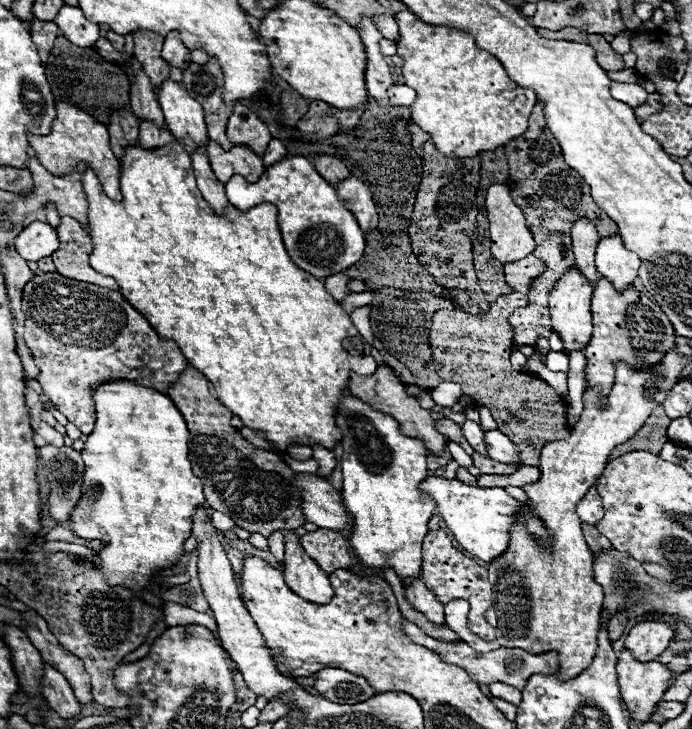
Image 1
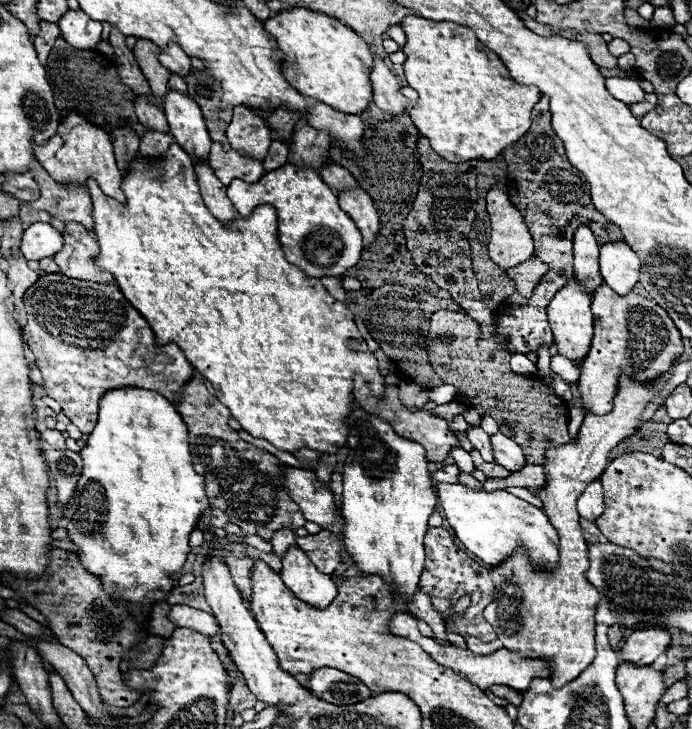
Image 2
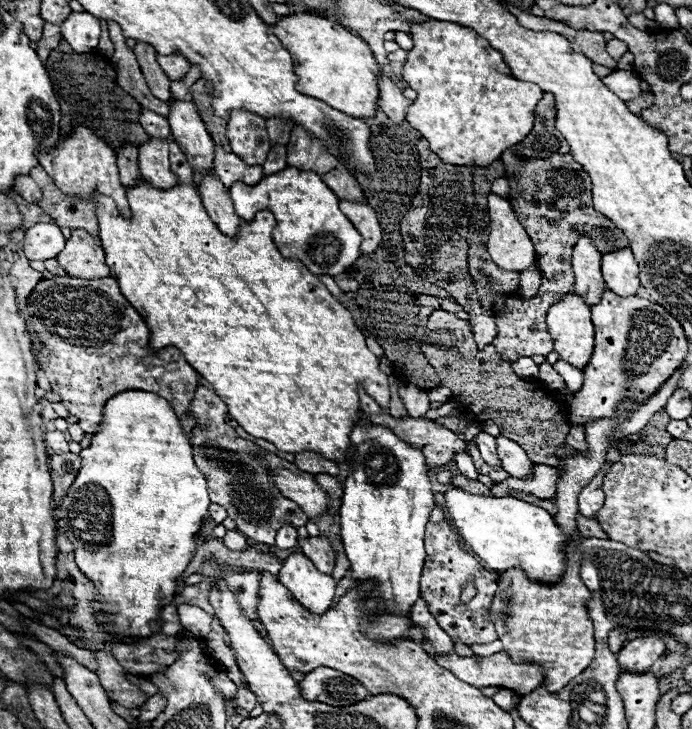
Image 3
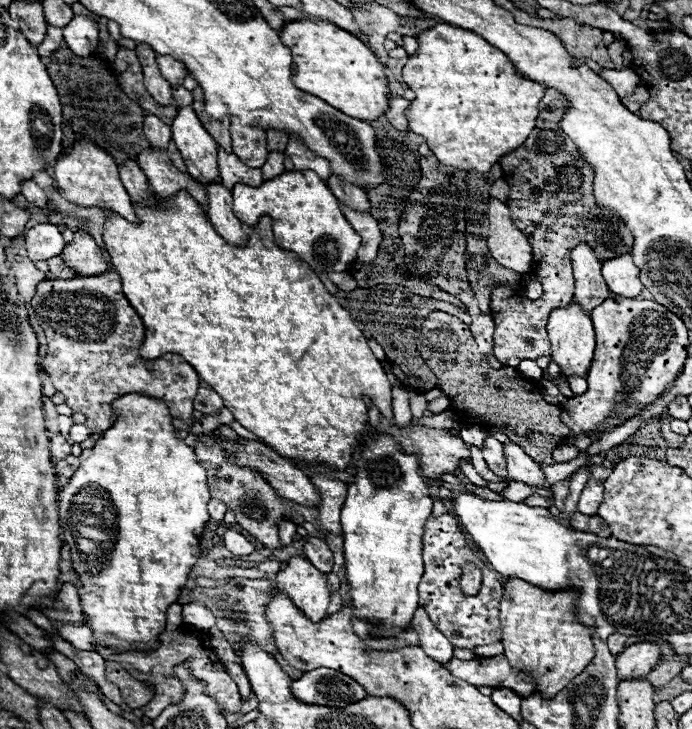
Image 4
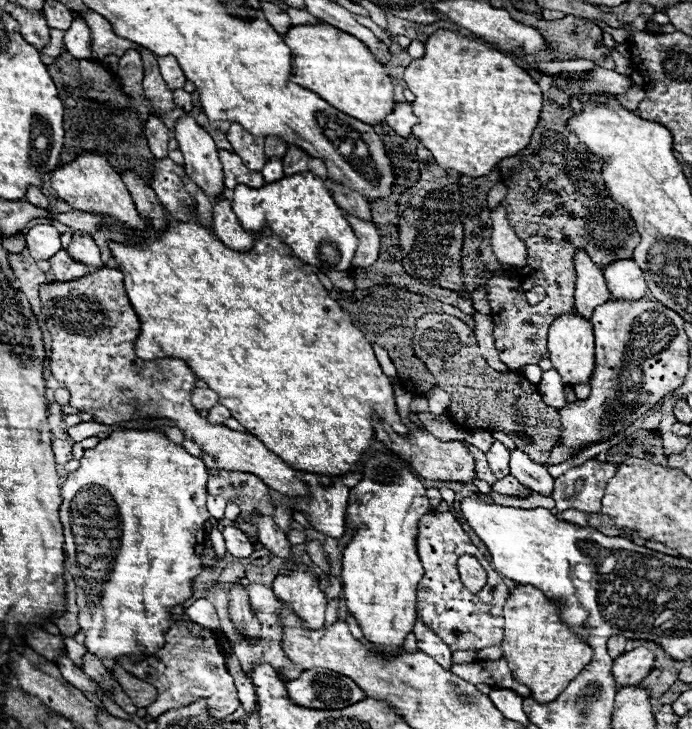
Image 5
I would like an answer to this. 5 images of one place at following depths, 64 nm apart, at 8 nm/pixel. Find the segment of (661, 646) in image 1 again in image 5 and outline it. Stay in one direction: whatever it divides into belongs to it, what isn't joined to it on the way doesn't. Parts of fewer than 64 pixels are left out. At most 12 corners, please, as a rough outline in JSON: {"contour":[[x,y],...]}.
{"contour":[[634,648],[614,660],[618,688],[640,684],[654,664],[648,648]]}

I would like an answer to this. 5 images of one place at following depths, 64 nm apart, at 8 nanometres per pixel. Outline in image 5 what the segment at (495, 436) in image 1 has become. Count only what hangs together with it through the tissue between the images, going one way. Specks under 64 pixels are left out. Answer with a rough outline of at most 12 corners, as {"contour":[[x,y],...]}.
{"contour":[[510,452],[510,474],[542,496],[552,496],[546,466]]}

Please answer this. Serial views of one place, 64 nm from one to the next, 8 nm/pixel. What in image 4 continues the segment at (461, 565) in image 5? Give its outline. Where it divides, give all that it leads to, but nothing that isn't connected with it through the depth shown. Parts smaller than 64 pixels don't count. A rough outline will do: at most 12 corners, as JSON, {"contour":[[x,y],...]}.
{"contour":[[474,564],[462,568],[460,584],[466,596],[476,596],[482,570]]}

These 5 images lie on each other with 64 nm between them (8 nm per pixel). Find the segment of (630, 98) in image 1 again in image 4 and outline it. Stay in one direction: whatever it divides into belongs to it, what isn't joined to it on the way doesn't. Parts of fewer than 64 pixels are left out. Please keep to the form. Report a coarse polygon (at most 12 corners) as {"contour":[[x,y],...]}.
{"contour":[[598,70],[620,98],[638,86],[632,70]]}

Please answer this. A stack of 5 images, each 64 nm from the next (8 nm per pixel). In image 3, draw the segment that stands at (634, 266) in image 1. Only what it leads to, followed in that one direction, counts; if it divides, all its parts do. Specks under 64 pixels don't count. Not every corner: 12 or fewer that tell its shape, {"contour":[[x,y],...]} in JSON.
{"contour":[[630,248],[602,256],[608,290],[624,298],[640,288]]}

